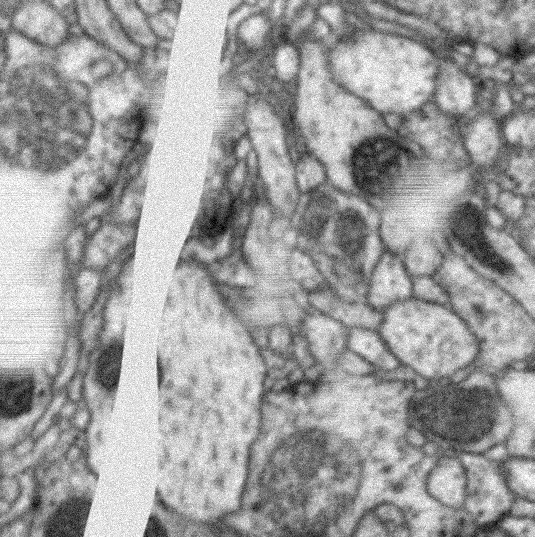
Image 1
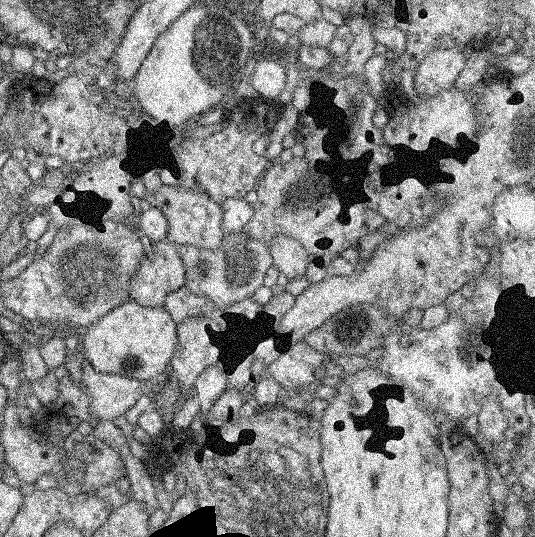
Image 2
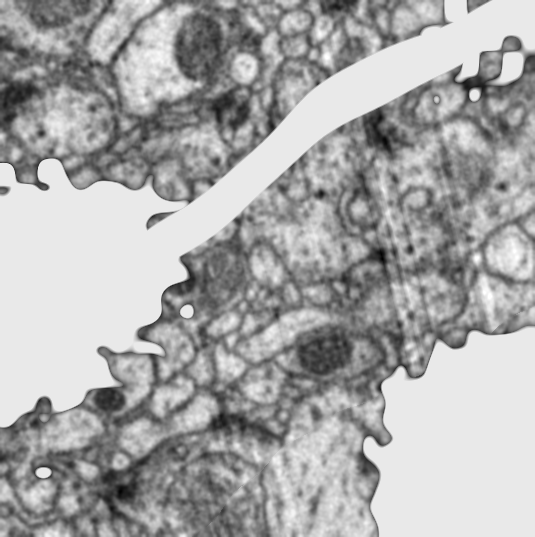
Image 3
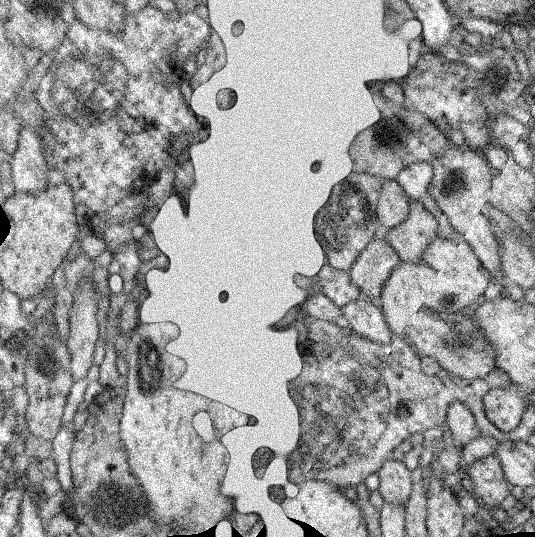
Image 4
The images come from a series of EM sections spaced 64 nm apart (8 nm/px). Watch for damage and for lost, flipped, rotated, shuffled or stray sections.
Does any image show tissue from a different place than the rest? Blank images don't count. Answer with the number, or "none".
none

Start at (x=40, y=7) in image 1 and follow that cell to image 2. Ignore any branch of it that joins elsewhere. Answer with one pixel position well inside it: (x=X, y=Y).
(x=439, y=69)

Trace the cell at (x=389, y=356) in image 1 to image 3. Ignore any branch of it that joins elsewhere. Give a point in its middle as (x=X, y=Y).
(x=164, y=398)

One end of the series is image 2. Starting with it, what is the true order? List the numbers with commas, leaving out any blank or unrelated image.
2, 3, 4, 1

